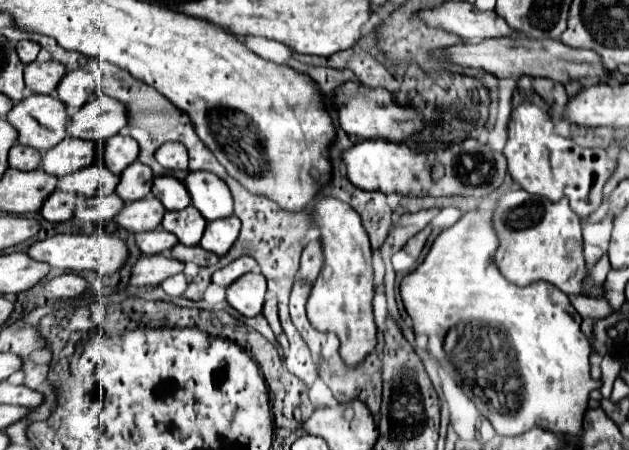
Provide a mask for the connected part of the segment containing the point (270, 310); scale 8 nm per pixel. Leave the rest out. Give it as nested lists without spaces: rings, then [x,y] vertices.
[[[267,297],[265,305],[263,305],[263,317],[267,319],[269,327],[273,329],[273,333],[275,333],[275,337],[277,337],[279,345],[281,345],[283,349],[287,349],[287,337],[285,337],[281,325],[279,325],[279,317],[277,317],[277,299],[275,299],[275,297]]]

